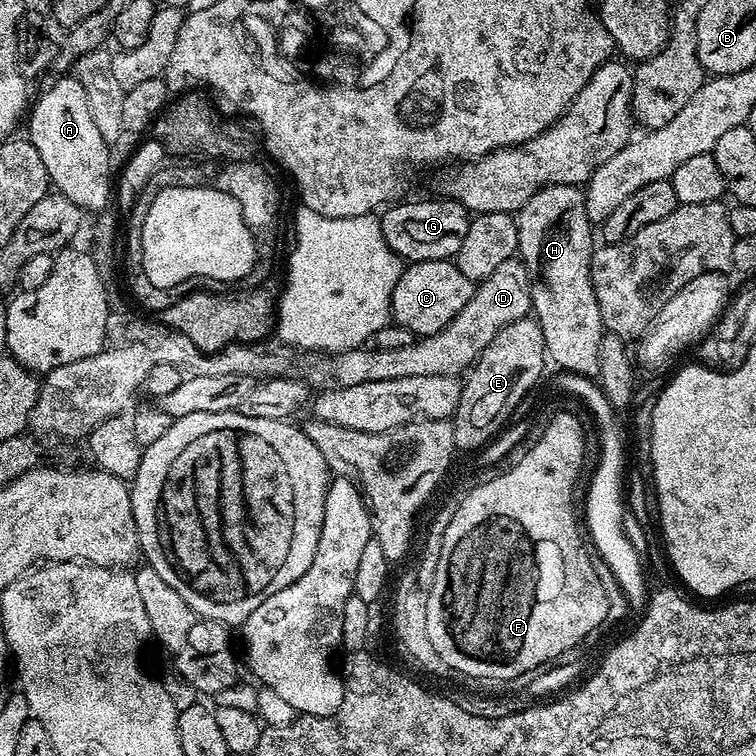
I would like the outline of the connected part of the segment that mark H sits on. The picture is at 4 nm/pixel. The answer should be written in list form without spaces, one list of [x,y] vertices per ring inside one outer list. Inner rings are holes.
[[[549,184],[547,188],[539,188],[530,198],[530,202],[526,202],[526,206],[520,208],[516,216],[518,256],[528,267],[528,274],[531,277],[532,312],[542,330],[547,359],[551,363],[553,360],[558,366],[557,369],[565,373],[596,378],[600,375],[598,354],[606,329],[592,285],[594,225],[586,214],[584,194],[585,189],[574,184]]]

